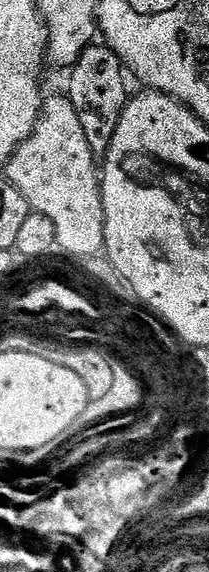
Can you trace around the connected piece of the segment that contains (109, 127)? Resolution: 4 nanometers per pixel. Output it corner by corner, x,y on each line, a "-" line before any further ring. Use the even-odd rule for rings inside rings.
92,44
78,57
78,62
69,71
70,90
68,97
72,108
76,108
76,116
80,116
80,128
84,128
84,137
94,149
95,155
105,155
112,144
112,136
116,136
116,124
120,124
122,109
126,107
127,71
122,65
120,56
112,52
105,44

